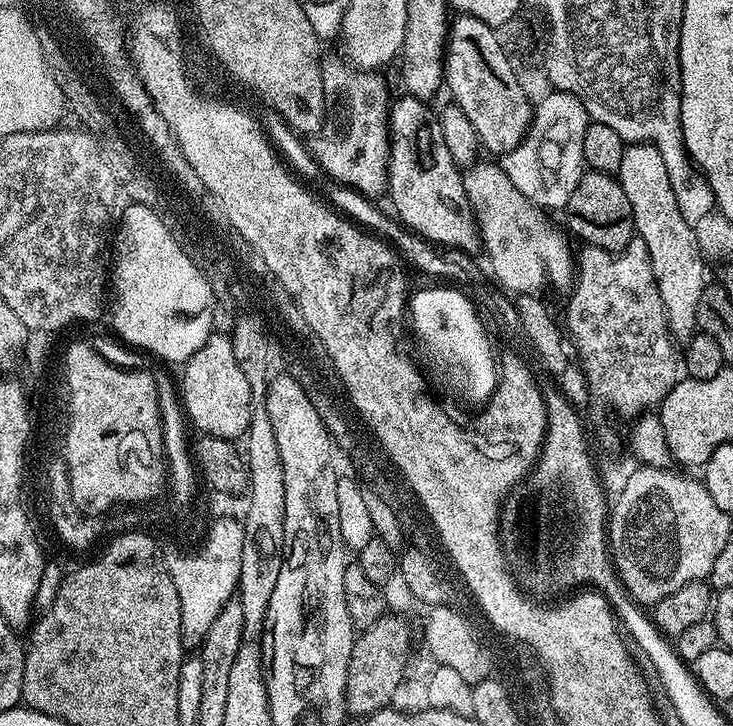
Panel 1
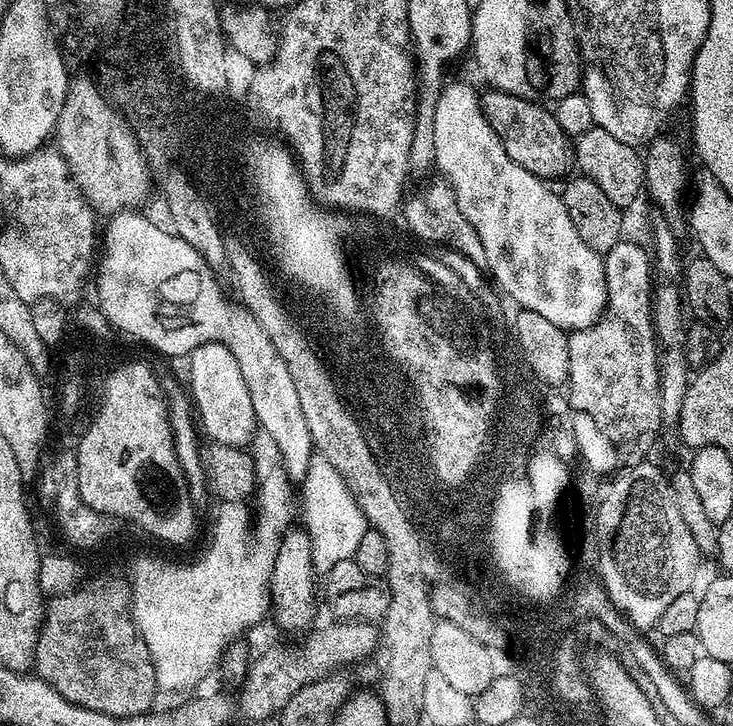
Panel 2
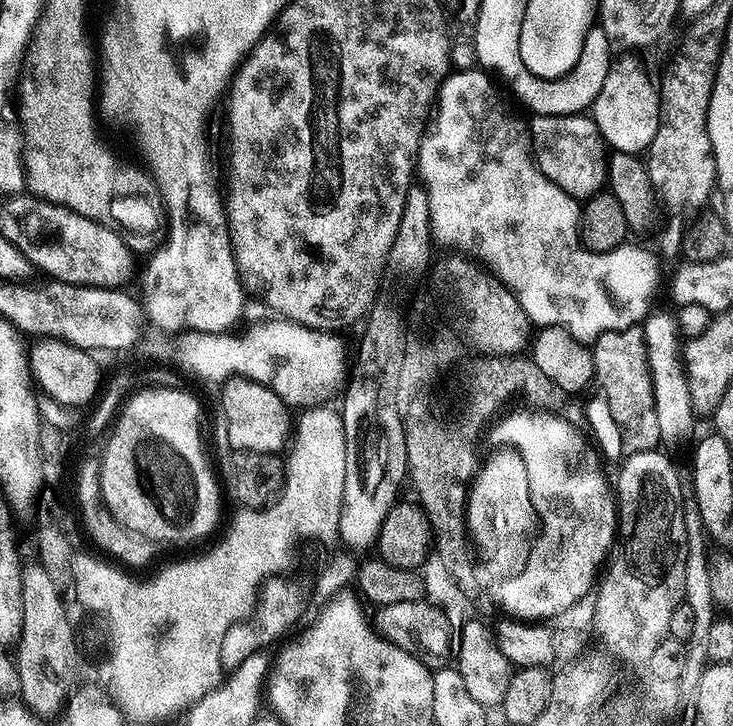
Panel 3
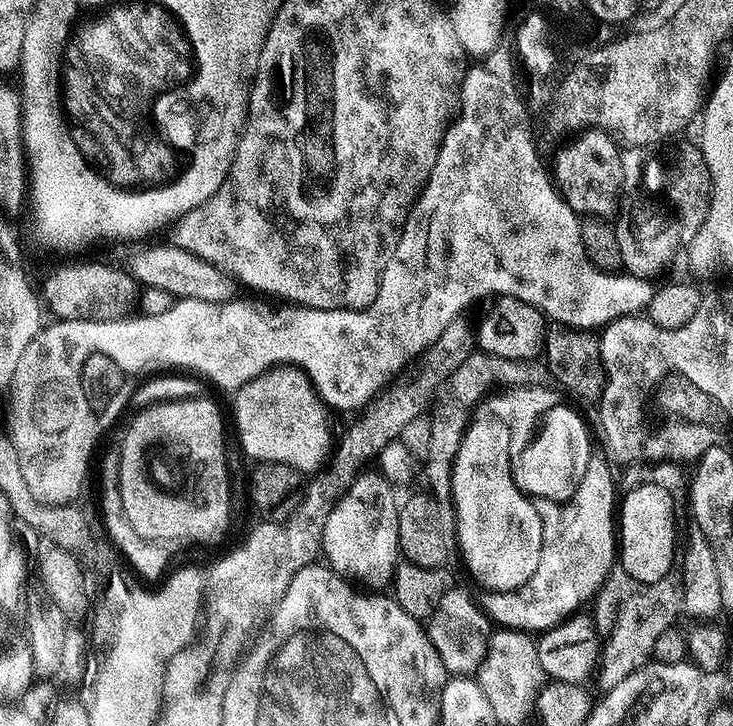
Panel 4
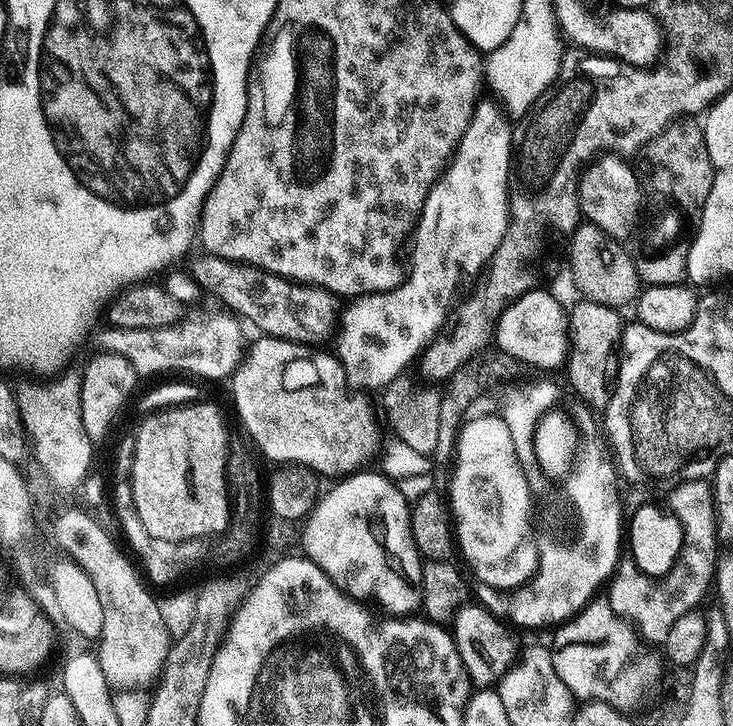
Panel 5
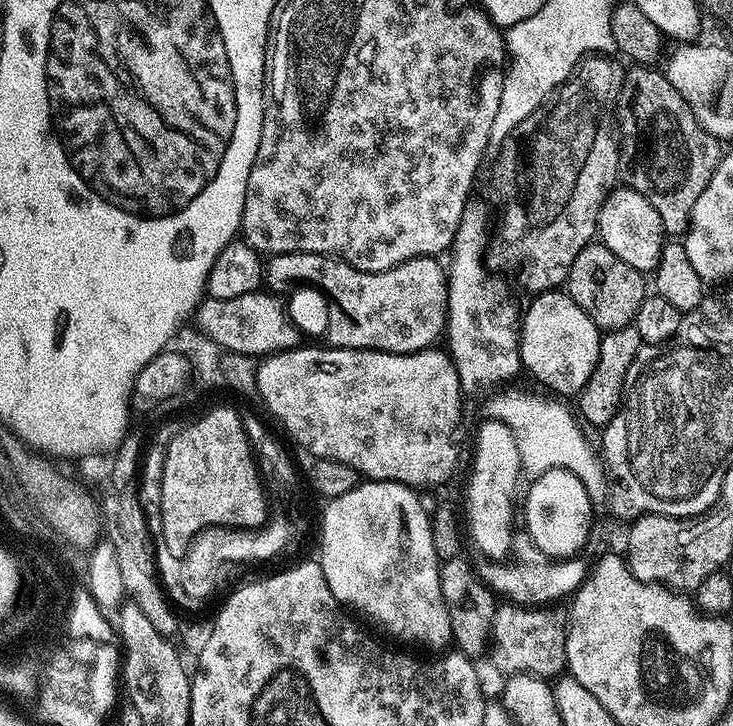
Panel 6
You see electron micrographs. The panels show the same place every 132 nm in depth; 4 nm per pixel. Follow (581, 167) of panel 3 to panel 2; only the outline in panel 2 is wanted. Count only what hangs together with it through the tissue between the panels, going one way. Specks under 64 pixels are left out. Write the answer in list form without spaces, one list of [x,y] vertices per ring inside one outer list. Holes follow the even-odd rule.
[[[488,90],[488,93],[485,91],[482,96],[488,121],[494,126],[494,130],[502,138],[502,144],[506,146],[506,152],[510,154],[510,158],[514,158],[514,162],[518,162],[518,166],[541,178],[567,177],[574,168],[573,137],[564,132],[556,120],[555,111],[548,109],[547,112],[535,102],[532,98],[524,99],[497,90]]]

